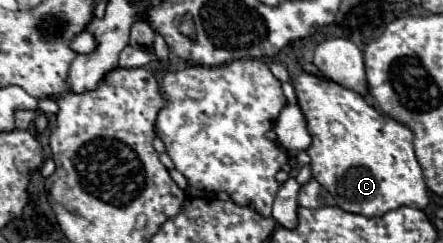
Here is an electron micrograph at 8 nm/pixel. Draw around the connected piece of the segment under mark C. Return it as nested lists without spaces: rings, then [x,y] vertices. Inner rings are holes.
[[[301,73],[293,87],[313,139],[307,149],[313,177],[333,195],[341,209],[379,217],[397,207],[427,207],[427,185],[413,153],[413,133],[409,127],[379,113],[359,93],[327,77]],[[335,123],[341,123],[343,131],[333,127]]]

